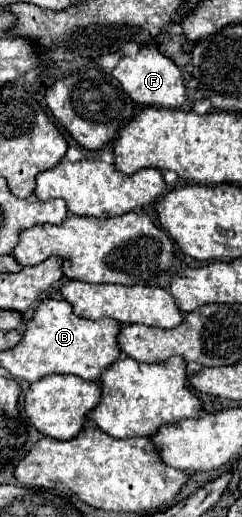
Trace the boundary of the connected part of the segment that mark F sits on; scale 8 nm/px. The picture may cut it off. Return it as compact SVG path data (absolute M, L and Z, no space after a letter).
M139 48L139 52L131 56L123 56L113 68L113 78L119 80L123 92L135 102L143 106L161 106L161 108L181 108L187 100L185 86L179 68L165 58L157 48Z

